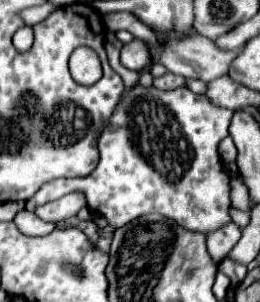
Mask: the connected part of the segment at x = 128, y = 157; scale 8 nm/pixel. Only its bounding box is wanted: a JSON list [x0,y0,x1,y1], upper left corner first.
[27,83,233,233]

